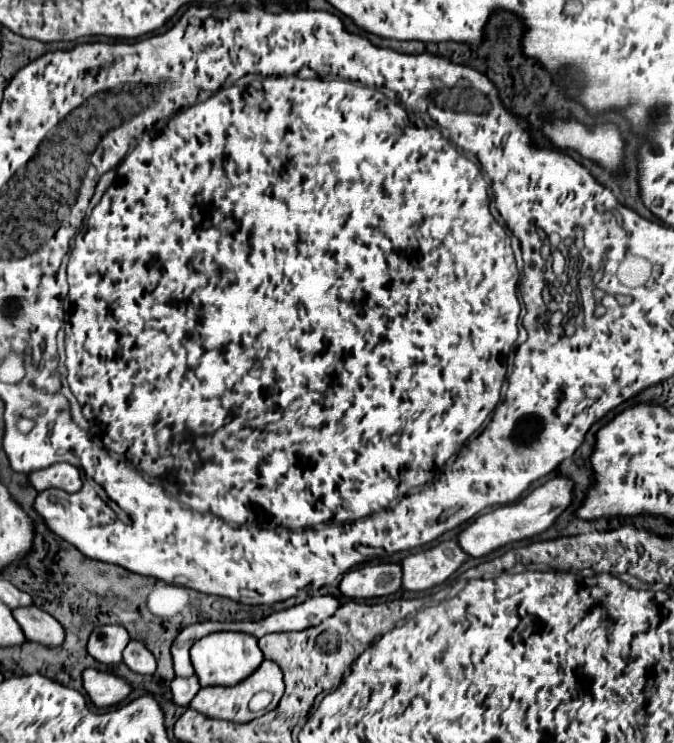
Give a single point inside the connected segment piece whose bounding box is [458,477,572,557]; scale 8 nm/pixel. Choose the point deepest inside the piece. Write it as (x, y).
(536, 512)

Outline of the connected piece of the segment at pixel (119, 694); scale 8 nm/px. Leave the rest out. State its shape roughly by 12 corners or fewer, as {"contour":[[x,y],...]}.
{"contour":[[82,671],[96,707],[118,705],[132,691],[112,673]]}

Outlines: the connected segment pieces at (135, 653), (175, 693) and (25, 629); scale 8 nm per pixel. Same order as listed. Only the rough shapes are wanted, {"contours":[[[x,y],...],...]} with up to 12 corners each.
{"contours":[[[140,641],[124,649],[124,663],[130,671],[152,675],[154,655]],[[196,677],[172,681],[174,705],[188,707],[200,689]],[[36,605],[12,609],[28,641],[56,647],[62,625]]]}

